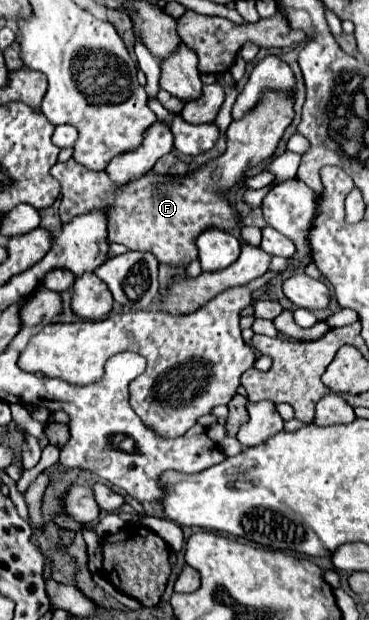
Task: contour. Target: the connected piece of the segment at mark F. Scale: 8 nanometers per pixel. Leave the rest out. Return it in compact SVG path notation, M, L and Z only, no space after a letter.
M265 91L261 95L261 99L257 101L257 105L243 117L243 119L233 120L226 131L227 151L219 157L209 161L203 169L189 173L185 177L163 177L163 175L155 175L153 171L149 171L147 175L143 175L141 179L133 181L131 185L117 189L113 187L111 179L107 177L105 171L91 171L85 169L81 163L69 159L65 163L57 163L51 169L51 175L61 183L61 207L59 207L59 215L61 221L67 223L77 215L83 215L95 207L109 207L109 243L121 243L127 249L133 251L149 251L157 257L159 263L167 263L167 265L175 265L175 267L187 267L189 261L195 259L195 239L201 231L209 229L209 227L219 227L219 229L233 229L235 227L235 211L229 207L229 203L225 201L225 191L229 187L233 187L247 169L255 167L259 161L271 157L277 149L279 139L283 137L285 127L293 121L293 95L285 93L285 91Z

